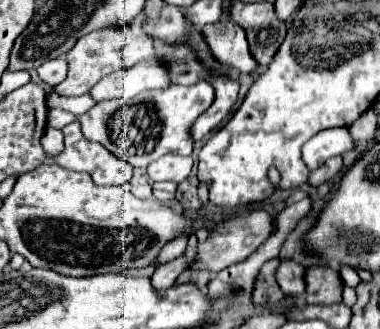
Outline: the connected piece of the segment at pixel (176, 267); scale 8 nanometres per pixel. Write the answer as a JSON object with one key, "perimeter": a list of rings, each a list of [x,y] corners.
{"perimeter":[[[190,235],[188,237],[187,250],[183,256],[167,262],[167,264],[159,264],[155,268],[155,274],[151,276],[151,284],[157,288],[157,290],[165,290],[167,286],[171,286],[177,276],[187,268],[187,264],[191,260],[195,260],[195,250],[197,250],[197,237],[195,235]]]}

